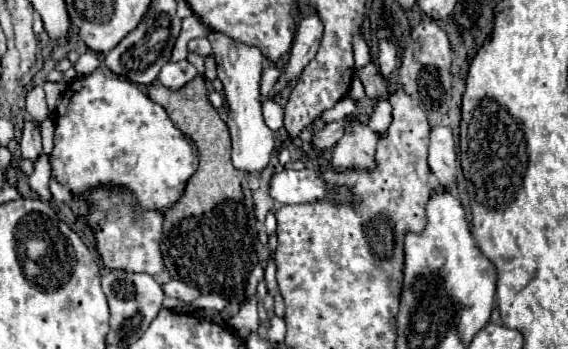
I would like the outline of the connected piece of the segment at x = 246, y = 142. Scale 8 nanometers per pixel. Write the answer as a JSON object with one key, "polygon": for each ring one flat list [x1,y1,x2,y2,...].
{"polygon":[[209,30,209,42,213,44,213,54,217,62,217,78,223,82,227,104,229,104,229,118,227,126,231,130,233,140,233,164,239,170,255,174,269,164,273,154,273,132,267,128,261,116,261,92,259,80,263,70,263,54,257,46,249,46,229,38,223,32]]}

